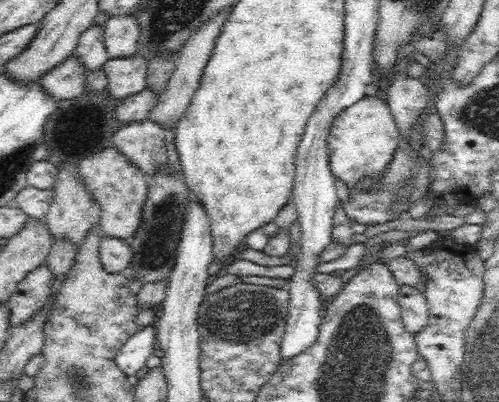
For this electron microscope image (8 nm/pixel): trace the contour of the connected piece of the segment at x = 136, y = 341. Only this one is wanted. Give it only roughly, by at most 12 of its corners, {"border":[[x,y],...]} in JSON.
{"border":[[157,325],[137,329],[117,352],[125,375],[135,375],[155,350]]}

